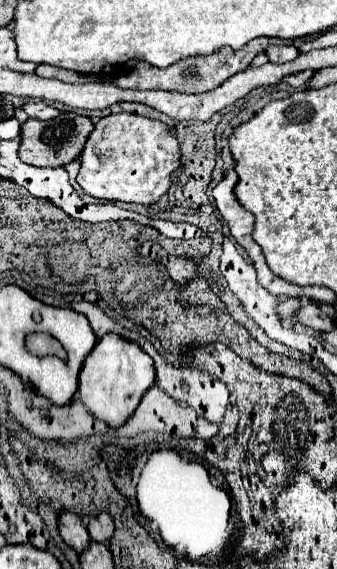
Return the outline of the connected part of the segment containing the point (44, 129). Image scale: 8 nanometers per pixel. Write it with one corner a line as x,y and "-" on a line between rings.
63,112
53,120
37,120
29,118
25,124
21,124
21,146
19,146
19,158
25,164
39,166
39,168
59,168
69,162
73,162
89,138
89,132
93,130
93,124
87,116
79,116
73,112

